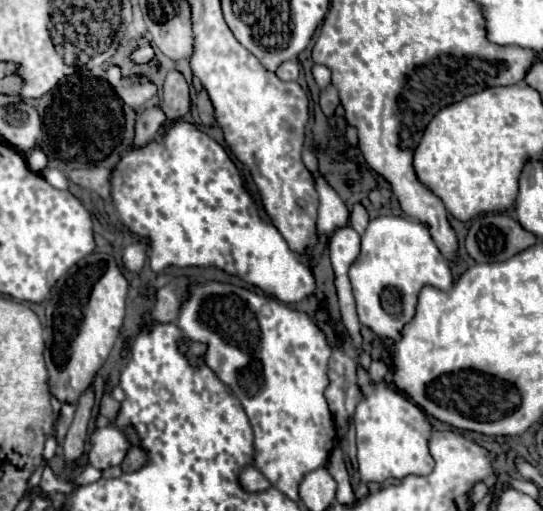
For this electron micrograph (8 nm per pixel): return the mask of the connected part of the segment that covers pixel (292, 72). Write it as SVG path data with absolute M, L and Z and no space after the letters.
M287 60L287 62L283 62L283 66L279 66L279 70L275 70L275 74L281 80L297 80L297 76L299 76L299 64L295 60Z

